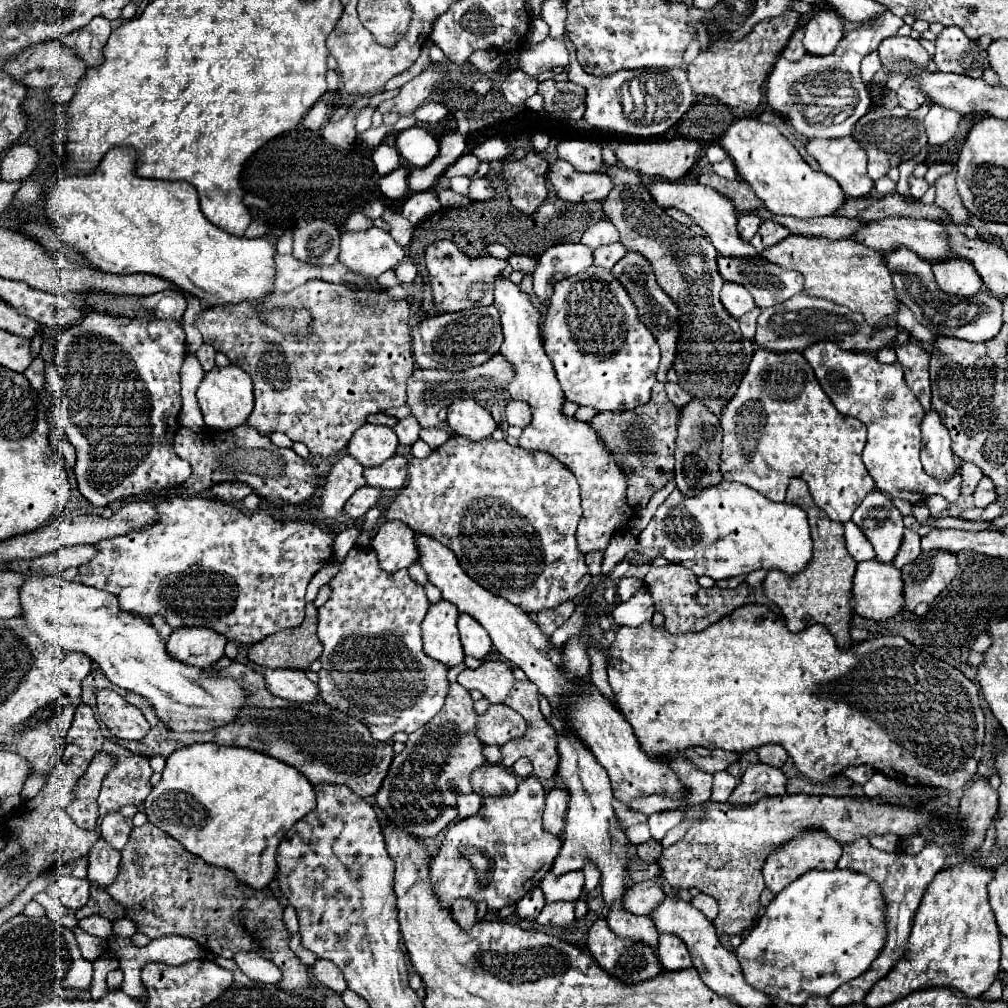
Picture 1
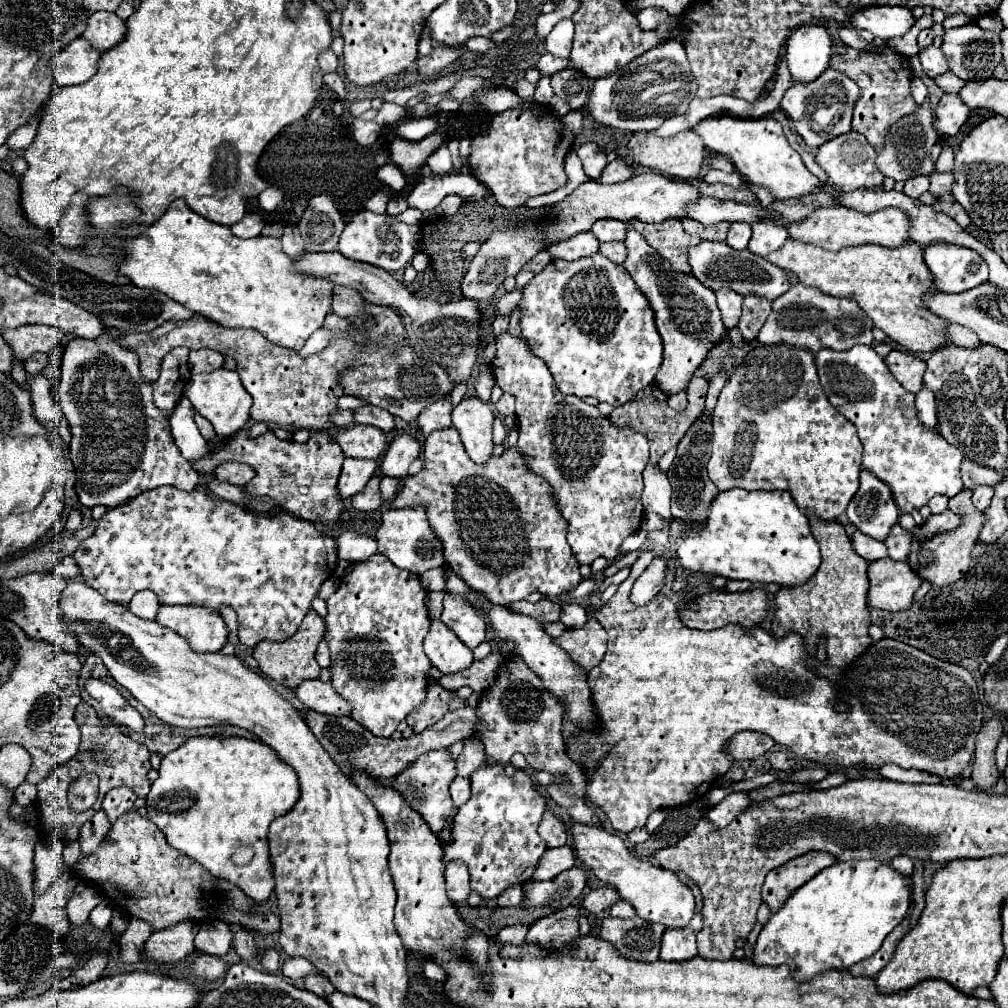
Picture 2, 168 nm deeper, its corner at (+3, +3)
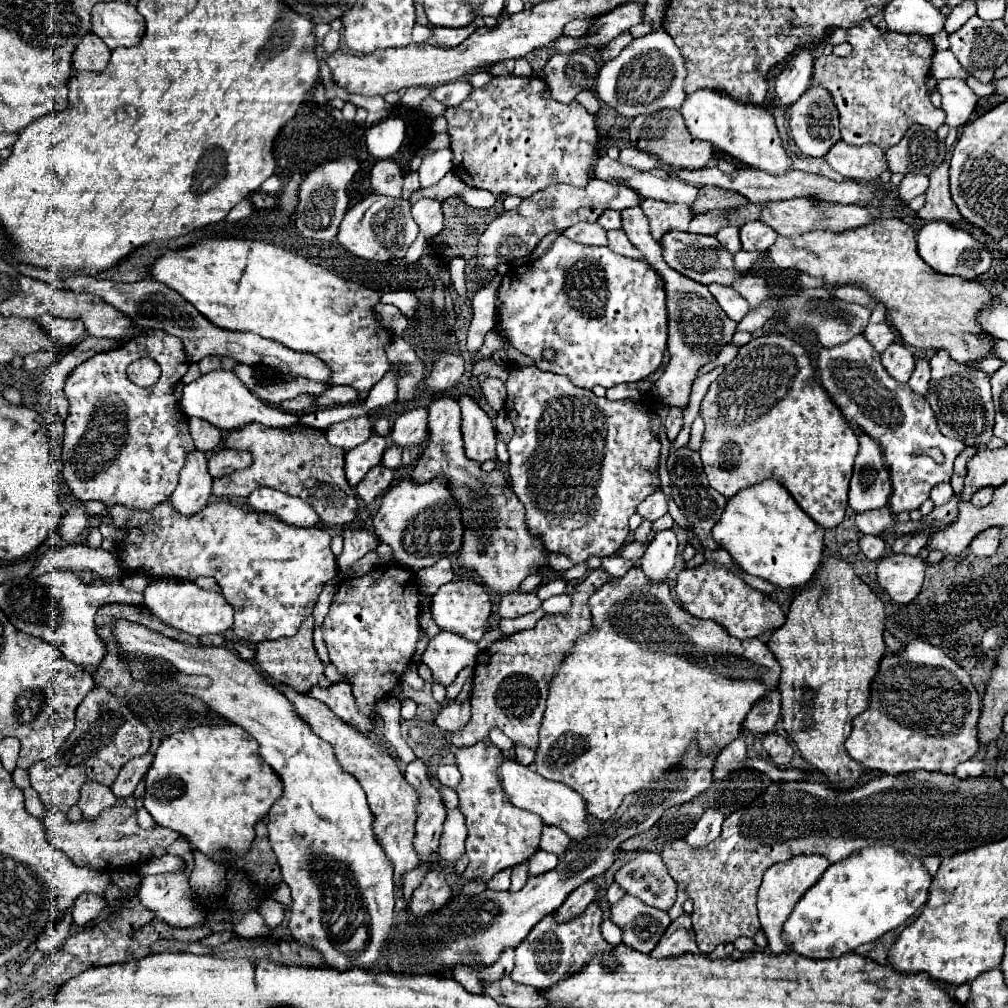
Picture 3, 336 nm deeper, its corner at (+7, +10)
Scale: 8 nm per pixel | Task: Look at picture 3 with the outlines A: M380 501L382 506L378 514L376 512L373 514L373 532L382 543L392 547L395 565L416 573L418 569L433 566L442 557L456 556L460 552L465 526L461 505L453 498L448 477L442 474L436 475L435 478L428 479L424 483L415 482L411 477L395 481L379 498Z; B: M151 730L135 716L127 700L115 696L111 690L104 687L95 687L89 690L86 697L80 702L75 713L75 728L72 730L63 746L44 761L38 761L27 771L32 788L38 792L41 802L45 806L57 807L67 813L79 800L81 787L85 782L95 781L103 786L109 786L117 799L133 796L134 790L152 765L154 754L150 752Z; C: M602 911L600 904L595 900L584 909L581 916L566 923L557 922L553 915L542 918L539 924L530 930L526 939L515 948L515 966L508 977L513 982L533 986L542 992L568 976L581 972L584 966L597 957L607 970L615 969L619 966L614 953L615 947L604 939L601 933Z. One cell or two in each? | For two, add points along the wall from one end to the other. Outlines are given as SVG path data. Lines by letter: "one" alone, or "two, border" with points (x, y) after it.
A: one
B: two, border (148, 750), (132, 757), (119, 770), (109, 787)
C: one

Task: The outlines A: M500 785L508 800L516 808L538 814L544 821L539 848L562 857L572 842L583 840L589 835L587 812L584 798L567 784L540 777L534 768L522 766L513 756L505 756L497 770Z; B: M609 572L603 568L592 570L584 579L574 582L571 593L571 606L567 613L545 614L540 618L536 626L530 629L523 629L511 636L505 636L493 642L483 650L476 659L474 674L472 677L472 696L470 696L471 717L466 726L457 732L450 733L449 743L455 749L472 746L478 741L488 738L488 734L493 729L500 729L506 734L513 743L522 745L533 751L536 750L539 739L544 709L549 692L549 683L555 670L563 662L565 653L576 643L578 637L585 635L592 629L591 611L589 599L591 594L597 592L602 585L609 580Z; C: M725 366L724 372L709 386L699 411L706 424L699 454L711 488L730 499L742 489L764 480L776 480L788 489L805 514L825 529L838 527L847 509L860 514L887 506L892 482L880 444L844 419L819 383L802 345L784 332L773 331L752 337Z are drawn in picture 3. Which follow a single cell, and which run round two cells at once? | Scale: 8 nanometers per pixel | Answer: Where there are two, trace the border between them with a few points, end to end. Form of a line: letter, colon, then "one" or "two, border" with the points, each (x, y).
A: two, border (545, 825), (559, 827), (572, 841)
B: one
C: two, border (853, 428), (858, 447), (848, 485), (849, 508)

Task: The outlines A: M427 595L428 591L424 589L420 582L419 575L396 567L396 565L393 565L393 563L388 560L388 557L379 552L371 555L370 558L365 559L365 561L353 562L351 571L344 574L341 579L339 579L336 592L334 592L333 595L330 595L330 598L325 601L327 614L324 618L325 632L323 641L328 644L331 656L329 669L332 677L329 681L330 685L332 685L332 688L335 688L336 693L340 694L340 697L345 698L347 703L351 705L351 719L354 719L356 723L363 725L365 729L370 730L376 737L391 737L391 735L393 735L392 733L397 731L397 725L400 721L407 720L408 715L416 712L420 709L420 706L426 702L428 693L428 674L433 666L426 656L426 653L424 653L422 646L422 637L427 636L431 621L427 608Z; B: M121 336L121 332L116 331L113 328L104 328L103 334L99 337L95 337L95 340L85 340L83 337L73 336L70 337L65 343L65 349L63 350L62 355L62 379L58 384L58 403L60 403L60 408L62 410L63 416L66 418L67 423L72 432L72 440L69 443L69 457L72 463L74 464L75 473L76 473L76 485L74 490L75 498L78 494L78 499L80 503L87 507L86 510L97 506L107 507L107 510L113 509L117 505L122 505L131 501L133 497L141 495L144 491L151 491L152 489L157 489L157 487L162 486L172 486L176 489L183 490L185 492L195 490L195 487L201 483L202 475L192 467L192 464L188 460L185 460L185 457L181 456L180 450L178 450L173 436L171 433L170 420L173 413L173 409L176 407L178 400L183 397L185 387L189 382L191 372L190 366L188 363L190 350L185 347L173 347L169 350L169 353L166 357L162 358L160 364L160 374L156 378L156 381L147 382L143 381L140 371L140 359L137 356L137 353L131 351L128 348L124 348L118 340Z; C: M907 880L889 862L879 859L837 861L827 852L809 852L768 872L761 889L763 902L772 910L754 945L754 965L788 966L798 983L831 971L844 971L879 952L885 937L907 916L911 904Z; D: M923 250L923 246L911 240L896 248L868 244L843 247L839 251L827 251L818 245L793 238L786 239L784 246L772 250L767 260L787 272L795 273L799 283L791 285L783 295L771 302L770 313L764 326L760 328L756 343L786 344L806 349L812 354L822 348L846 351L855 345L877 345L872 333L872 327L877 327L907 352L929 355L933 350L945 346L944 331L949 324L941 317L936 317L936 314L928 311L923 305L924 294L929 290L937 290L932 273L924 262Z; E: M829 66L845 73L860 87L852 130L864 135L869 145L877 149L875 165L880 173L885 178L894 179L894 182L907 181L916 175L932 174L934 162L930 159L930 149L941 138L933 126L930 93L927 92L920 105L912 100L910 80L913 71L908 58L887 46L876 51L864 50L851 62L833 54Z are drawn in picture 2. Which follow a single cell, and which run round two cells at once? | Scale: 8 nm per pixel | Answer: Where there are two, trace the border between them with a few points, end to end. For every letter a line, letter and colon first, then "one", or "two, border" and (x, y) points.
A: one
B: one
C: two, border (837, 862), (823, 868), (806, 880), (772, 912)
D: two, border (799, 283), (818, 288), (832, 296), (853, 299), (873, 326)
E: two, border (919, 105), (913, 112), (899, 118), (890, 126), (883, 137), (882, 145), (877, 150)

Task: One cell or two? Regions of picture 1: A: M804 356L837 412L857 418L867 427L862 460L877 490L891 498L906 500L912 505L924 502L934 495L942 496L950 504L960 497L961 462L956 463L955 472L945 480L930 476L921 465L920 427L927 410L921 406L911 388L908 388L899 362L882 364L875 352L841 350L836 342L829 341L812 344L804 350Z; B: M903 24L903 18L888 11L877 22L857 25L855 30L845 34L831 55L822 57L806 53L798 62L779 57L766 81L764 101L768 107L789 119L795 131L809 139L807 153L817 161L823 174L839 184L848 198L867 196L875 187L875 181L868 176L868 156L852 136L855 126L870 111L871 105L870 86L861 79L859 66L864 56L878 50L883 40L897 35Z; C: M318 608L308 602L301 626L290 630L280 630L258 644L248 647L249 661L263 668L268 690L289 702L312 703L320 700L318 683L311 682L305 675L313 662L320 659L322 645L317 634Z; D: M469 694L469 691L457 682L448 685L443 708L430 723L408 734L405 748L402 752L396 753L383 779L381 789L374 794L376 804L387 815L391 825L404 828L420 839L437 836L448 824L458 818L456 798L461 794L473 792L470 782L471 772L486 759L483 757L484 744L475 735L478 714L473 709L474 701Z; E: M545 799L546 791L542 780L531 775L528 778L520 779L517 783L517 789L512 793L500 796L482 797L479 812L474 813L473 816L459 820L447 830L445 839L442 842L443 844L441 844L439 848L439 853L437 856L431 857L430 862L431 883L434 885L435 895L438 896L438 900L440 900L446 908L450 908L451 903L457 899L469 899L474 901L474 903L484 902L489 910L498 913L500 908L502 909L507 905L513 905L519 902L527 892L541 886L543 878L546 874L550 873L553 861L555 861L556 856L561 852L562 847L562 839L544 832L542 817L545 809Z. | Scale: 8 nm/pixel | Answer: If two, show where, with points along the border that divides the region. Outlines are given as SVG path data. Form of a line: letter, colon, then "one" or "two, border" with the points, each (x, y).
A: one
B: two, border (851, 135), (830, 138), (809, 140)
C: two, border (263, 669), (280, 667), (304, 671)
D: one
E: one

